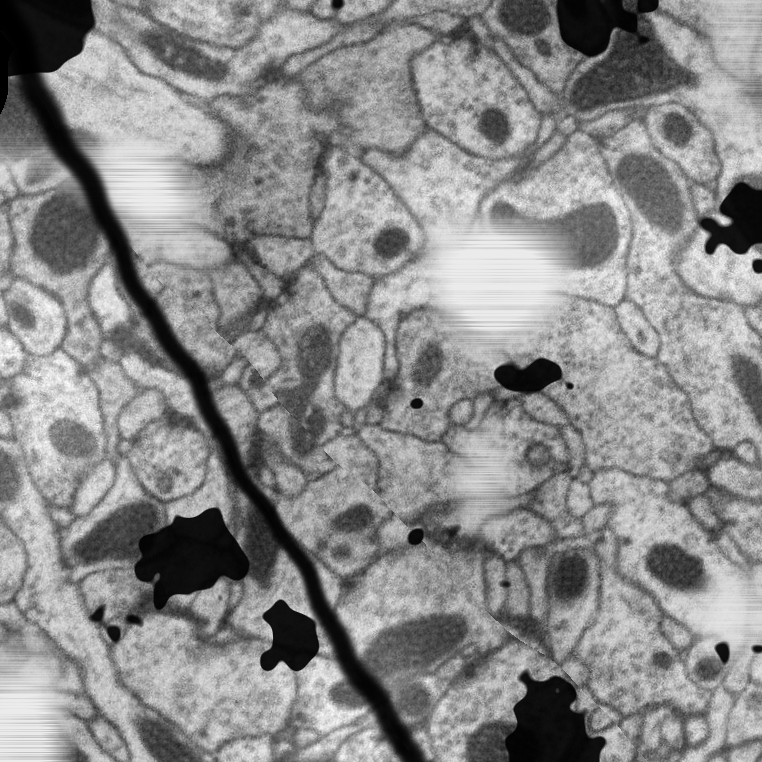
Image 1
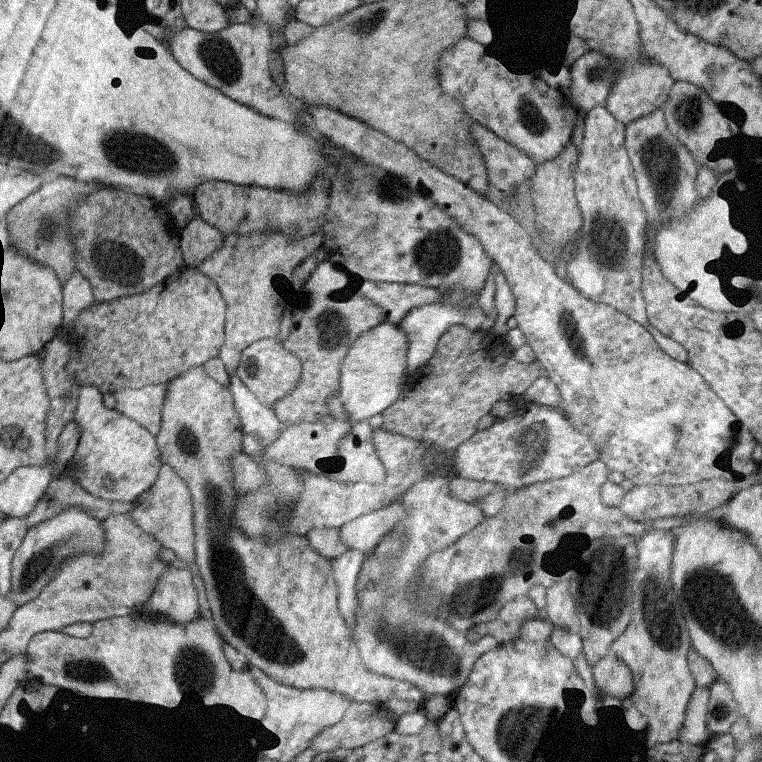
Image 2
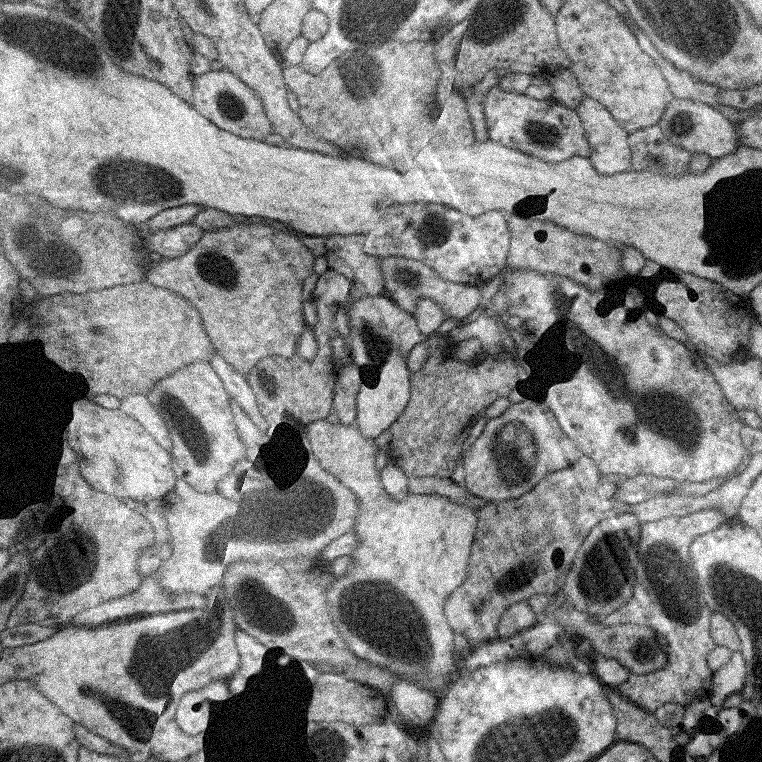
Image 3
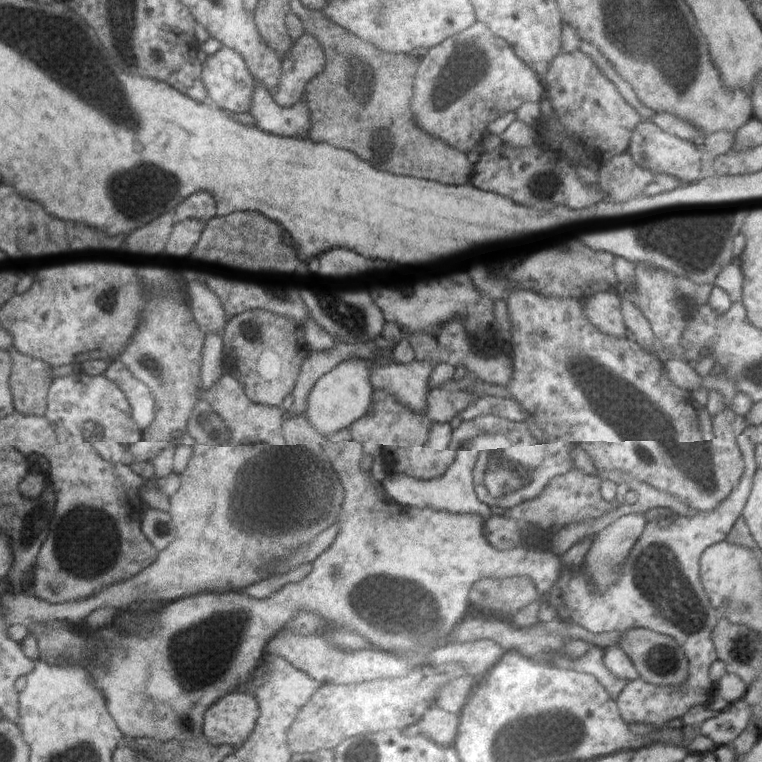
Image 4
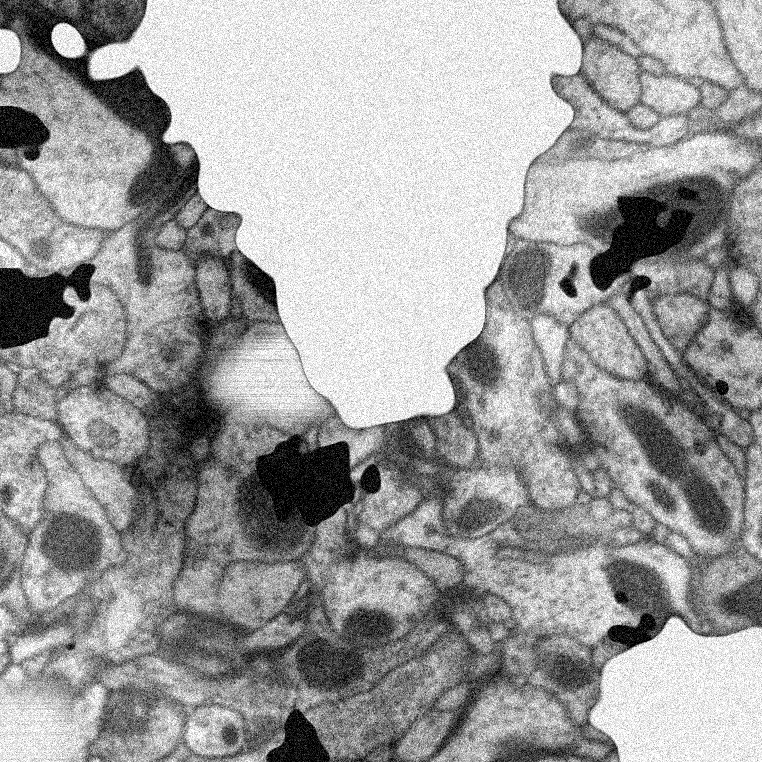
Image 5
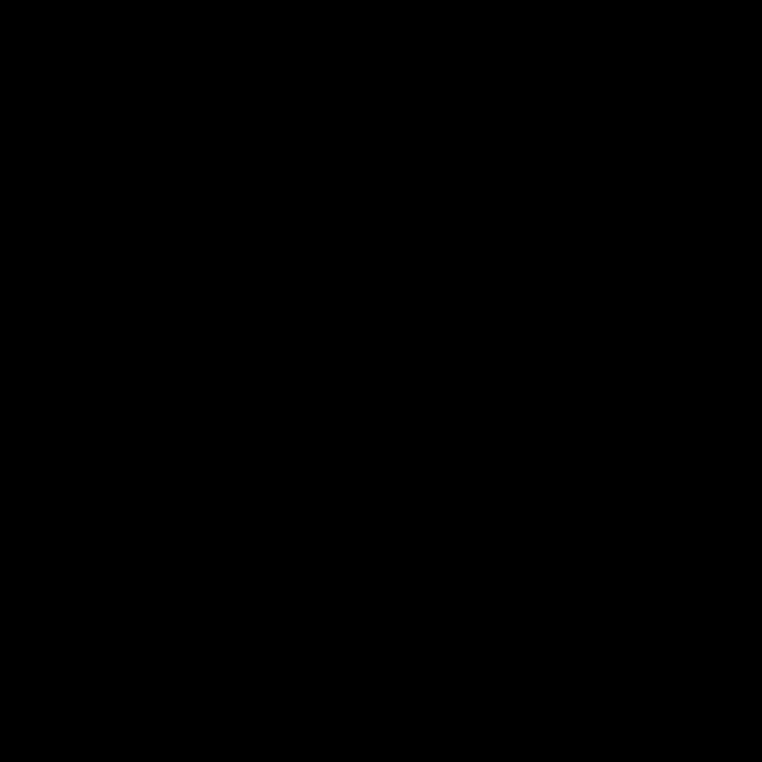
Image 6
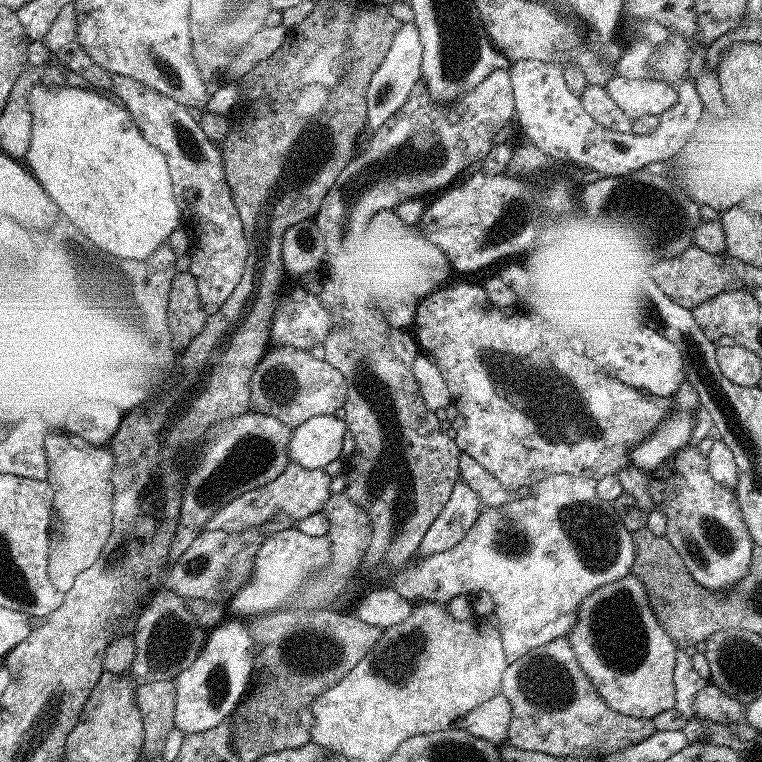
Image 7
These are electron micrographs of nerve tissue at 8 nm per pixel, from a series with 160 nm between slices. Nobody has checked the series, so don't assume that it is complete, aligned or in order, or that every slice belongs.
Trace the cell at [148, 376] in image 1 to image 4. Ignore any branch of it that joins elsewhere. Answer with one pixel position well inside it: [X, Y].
[145, 406]

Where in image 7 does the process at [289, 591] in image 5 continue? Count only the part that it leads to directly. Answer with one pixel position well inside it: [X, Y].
[219, 566]

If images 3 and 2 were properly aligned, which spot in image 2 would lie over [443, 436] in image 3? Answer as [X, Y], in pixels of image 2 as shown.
[434, 436]

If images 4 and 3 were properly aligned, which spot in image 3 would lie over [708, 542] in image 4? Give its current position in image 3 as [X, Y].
[710, 535]

